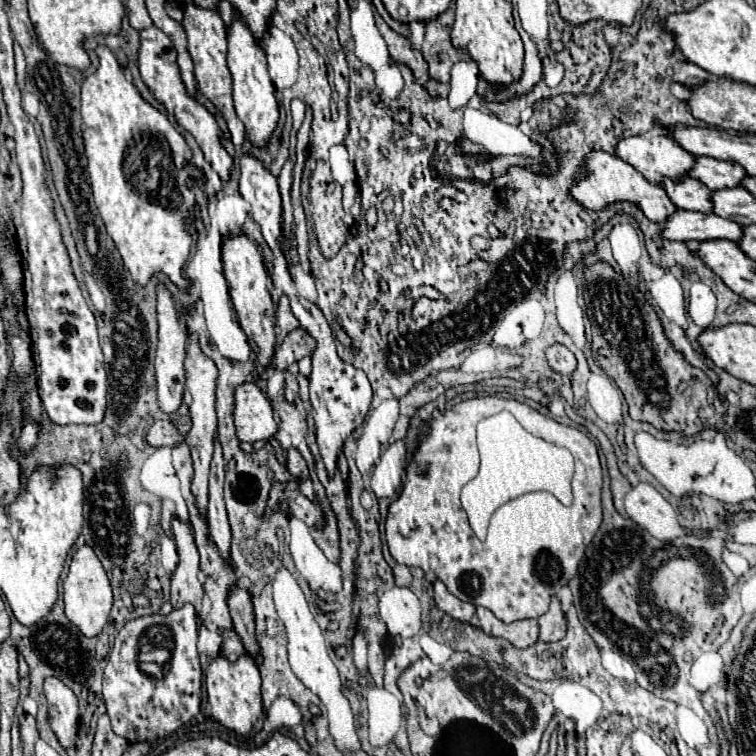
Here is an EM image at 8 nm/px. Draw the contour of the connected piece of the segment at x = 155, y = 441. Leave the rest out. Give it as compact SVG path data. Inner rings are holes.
M155 421L145 439L153 447L161 447L161 445L177 447L185 441L185 437L177 431L177 427L171 421Z

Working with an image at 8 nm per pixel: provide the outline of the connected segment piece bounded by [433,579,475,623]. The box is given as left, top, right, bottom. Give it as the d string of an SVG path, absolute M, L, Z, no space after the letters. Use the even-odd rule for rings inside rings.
M439 579L433 583L433 587L435 587L435 603L437 603L437 609L441 609L443 613L451 615L457 621L463 621L463 623L469 623L471 621L471 617L475 615L475 605L463 603L457 597L453 597L447 591L445 583L439 581Z

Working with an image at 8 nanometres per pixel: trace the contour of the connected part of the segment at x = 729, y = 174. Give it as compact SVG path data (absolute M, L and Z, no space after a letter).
M697 157L695 169L691 169L691 177L703 181L709 189L733 189L739 187L747 177L747 171L739 163L719 161L713 157Z

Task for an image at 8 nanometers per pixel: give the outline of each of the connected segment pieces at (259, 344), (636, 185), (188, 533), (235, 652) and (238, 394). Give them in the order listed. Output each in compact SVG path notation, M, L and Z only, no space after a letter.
M239 233L223 237L221 261L223 261L223 273L227 279L229 295L239 317L239 325L247 333L251 351L257 355L257 363L261 367L267 367L275 349L275 307L269 295L269 277L267 277L267 267L263 263L263 255L251 237Z
M591 151L585 157L585 169L587 169L587 177L571 187L571 195L587 209L599 211L615 201L633 201L647 215L647 219L655 223L665 223L677 211L675 203L669 201L663 187L651 185L639 171L635 171L631 165L627 165L615 155L609 155L605 151Z
M179 517L171 519L173 537L177 543L179 561L175 571L171 573L171 603L179 609L179 605L191 603L197 613L201 613L203 585L199 581L199 553L195 545L195 535L191 523L181 521Z
M235 629L223 631L223 649L221 649L221 653L223 653L229 661L235 661L239 655L245 653L245 647L243 647L239 635L235 633Z
M247 381L235 391L235 427L241 441L269 441L279 429L279 415L265 393Z

